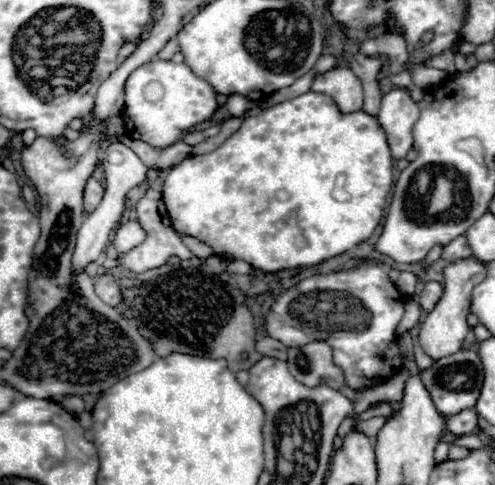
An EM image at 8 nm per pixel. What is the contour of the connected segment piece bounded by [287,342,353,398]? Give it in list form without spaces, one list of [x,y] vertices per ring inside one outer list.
[[[313,342],[305,348],[289,348],[289,372],[293,378],[309,388],[329,384],[353,398],[353,390],[347,388],[343,370],[333,362],[331,348],[325,342]]]

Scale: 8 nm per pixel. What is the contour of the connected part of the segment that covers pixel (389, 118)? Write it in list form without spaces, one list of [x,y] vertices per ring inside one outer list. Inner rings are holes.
[[[395,88],[393,92],[383,96],[377,120],[387,134],[387,142],[395,158],[405,158],[405,154],[411,150],[413,146],[411,128],[417,116],[419,116],[419,106],[409,96],[407,90]]]

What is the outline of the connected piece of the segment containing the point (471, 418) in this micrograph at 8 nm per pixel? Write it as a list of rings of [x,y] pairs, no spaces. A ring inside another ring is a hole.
[[[463,410],[463,412],[447,418],[447,430],[451,434],[455,434],[455,436],[471,434],[471,432],[475,432],[475,428],[477,428],[477,414],[475,414],[475,410]]]

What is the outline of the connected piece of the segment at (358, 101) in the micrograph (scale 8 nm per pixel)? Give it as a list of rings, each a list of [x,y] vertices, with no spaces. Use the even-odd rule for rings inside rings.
[[[347,66],[333,68],[317,76],[311,90],[333,96],[341,112],[355,112],[363,106],[363,84]]]

